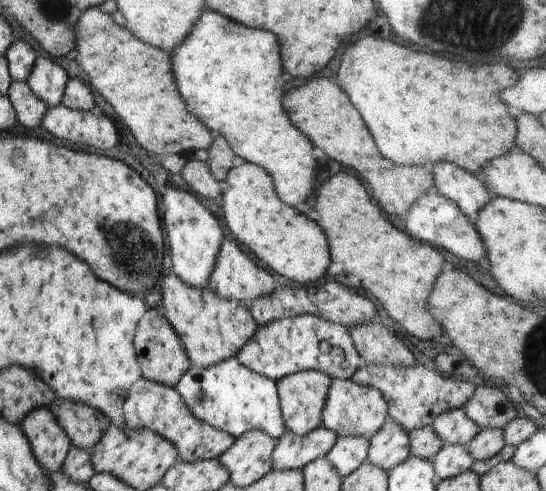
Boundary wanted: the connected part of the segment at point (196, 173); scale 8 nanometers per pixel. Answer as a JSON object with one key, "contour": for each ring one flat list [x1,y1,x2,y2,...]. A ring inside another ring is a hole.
{"contour":[[188,157,180,174,191,187,194,195,199,198,213,199,221,193,221,183,214,178,206,161]]}

